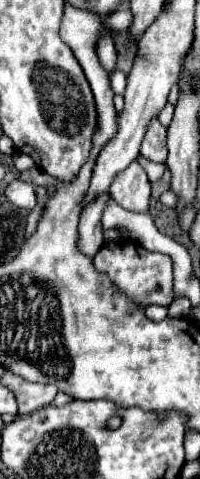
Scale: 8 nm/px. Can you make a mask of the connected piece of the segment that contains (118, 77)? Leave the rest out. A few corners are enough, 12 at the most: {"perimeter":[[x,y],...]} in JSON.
{"perimeter":[[125,72],[111,74],[111,88],[115,94],[125,92]]}

